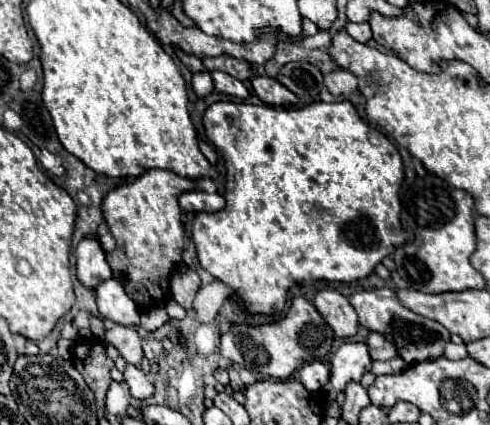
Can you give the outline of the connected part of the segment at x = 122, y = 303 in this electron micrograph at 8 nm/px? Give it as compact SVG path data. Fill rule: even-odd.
M116 277L100 283L96 287L96 295L98 295L96 301L98 301L98 309L100 309L102 317L106 317L114 323L120 323L120 325L140 323L138 305L130 299L124 285Z

